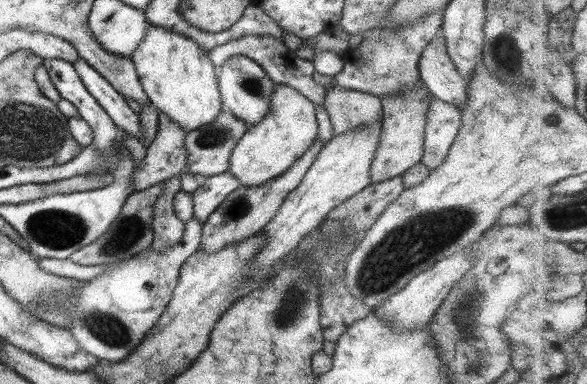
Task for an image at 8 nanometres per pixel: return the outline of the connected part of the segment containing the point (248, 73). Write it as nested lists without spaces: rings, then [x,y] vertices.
[[[242,55],[229,56],[217,69],[216,80],[223,109],[242,119],[247,128],[254,126],[270,108],[270,96],[275,84],[262,72],[262,67],[249,58]]]

